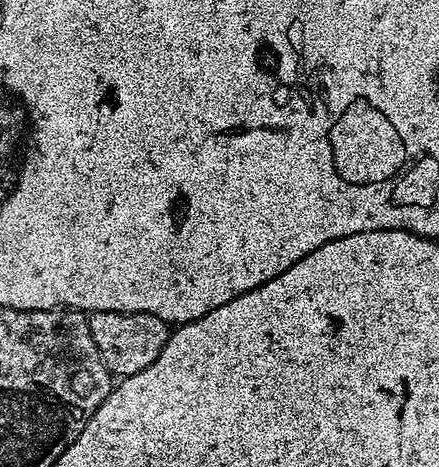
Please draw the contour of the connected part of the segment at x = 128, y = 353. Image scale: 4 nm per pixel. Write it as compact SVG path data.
M96 312L89 317L89 321L92 342L96 342L96 350L100 350L100 358L114 378L125 378L132 374L140 374L140 370L148 370L148 366L152 366L152 362L160 358L172 331L171 325L165 324L152 314L143 312Z

